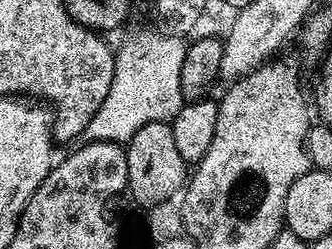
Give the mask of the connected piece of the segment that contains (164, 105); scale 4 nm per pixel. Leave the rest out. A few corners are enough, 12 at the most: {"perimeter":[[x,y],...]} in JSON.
{"perimeter":[[141,30],[115,50],[84,137],[128,143],[172,123],[184,37]]}

